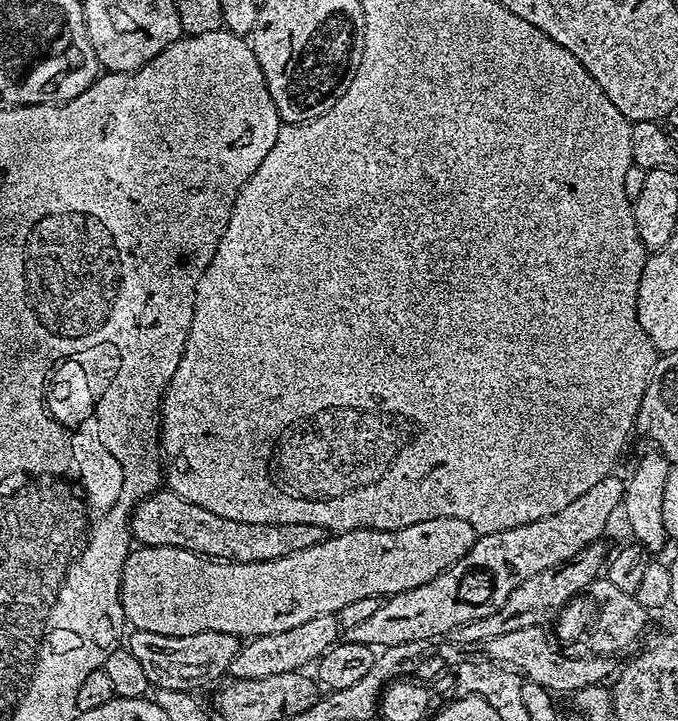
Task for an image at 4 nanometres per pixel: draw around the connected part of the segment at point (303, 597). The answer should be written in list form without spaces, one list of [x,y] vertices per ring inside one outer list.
[[[447,516],[446,518],[434,518],[430,522],[418,522],[414,526],[406,526],[402,530],[359,528],[353,532],[332,534],[318,546],[310,546],[310,550],[298,550],[298,554],[286,554],[286,558],[274,558],[270,562],[246,562],[245,564],[212,560],[208,556],[199,556],[190,550],[178,550],[174,546],[154,546],[153,548],[136,546],[129,551],[124,563],[124,573],[120,575],[120,601],[124,607],[125,621],[138,631],[176,636],[198,634],[200,631],[226,631],[239,638],[274,634],[278,630],[290,630],[294,626],[302,626],[302,622],[310,622],[310,618],[318,618],[318,614],[339,614],[346,606],[350,606],[350,602],[358,602],[358,598],[370,598],[371,596],[387,598],[410,590],[414,586],[422,586],[426,582],[430,582],[430,578],[448,571],[454,562],[458,562],[458,558],[462,558],[466,554],[466,550],[470,550],[470,546],[474,546],[477,535],[474,526],[470,526],[468,520]]]

